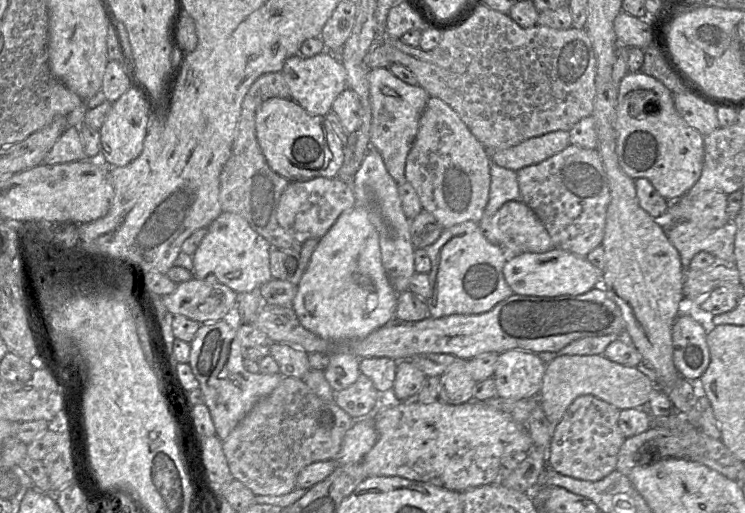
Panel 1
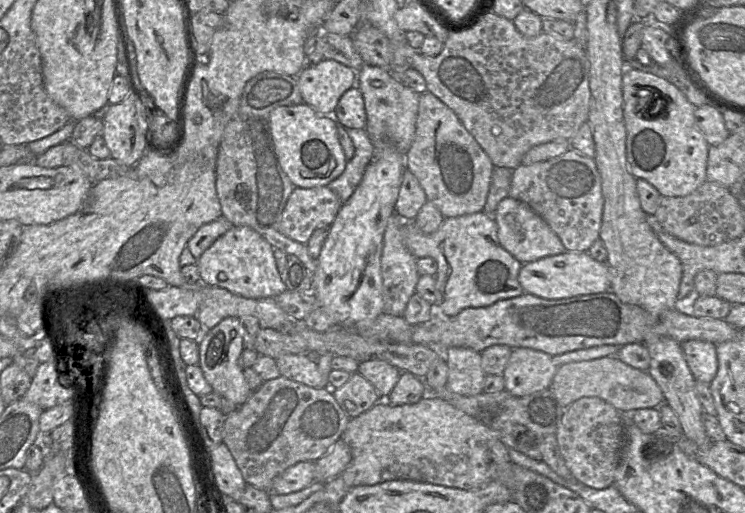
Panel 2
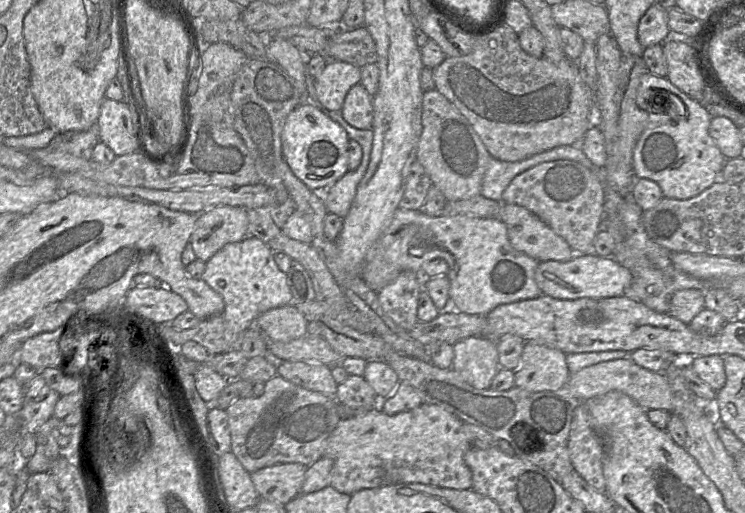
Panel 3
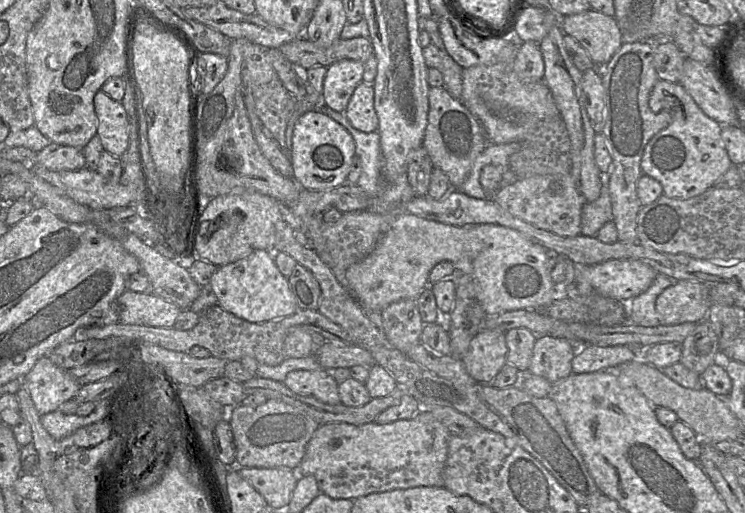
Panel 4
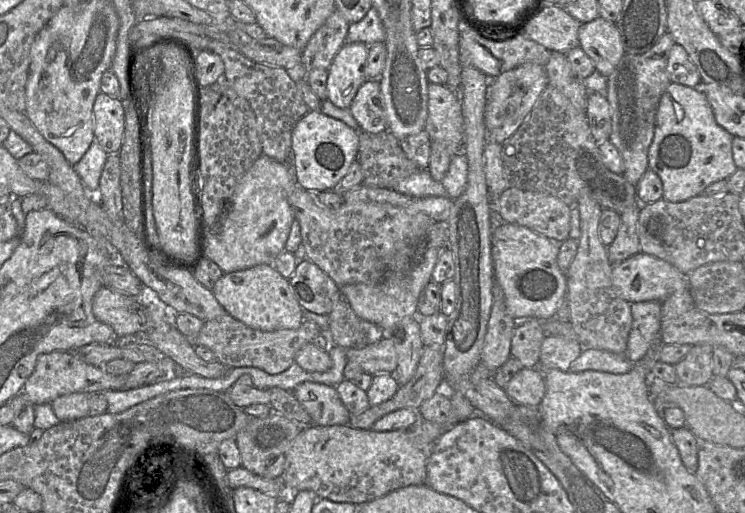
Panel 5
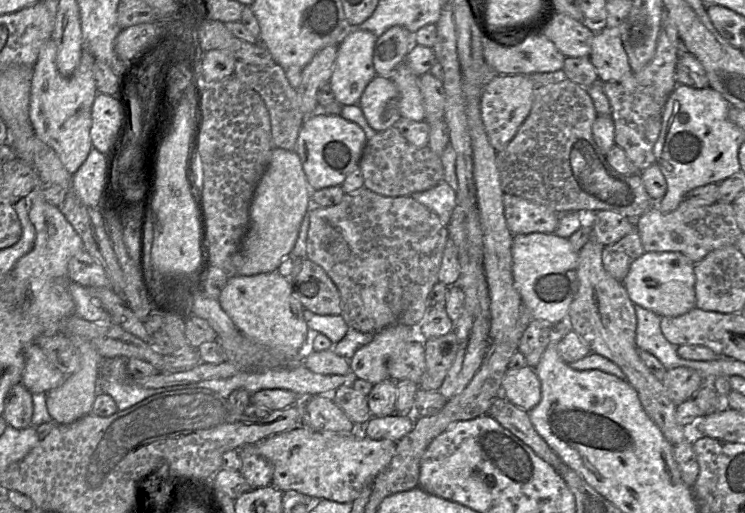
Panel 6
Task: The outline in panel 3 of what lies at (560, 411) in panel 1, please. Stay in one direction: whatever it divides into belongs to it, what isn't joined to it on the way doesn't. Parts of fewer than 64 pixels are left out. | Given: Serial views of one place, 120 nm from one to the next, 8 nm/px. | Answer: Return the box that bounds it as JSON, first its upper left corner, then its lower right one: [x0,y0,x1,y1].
[556,359,673,413]

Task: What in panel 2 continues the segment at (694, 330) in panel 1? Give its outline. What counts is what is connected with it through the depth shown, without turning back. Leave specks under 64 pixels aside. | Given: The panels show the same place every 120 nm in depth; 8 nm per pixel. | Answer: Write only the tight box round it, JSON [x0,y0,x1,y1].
[680,339,718,384]

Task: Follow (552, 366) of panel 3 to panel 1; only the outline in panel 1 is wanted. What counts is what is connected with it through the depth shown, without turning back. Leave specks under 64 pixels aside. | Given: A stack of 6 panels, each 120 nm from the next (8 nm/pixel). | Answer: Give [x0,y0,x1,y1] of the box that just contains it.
[493,349,546,400]

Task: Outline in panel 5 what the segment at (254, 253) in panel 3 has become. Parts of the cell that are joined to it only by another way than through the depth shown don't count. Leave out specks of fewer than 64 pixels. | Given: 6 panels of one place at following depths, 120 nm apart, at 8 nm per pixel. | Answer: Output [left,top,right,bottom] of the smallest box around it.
[212,264,304,332]

